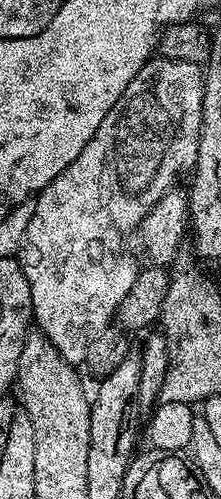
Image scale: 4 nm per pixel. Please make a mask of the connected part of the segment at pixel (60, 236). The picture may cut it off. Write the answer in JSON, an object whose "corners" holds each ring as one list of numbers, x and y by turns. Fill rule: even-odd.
{"corners":[[151,57,136,72,132,84,124,88,124,96,120,96,112,112,104,116,104,124,96,128,96,136,84,144,84,152,33,199,32,220,24,228,24,240,16,257,32,292,33,321,40,333,56,344,56,352,64,360,85,363,92,340,115,321,118,306,128,296,128,288,132,288,140,271,140,263,126,247,130,233,141,227,151,208,162,199,164,192,172,189,177,183,174,181,185,170,195,169,205,82,203,67,197,62]]}

